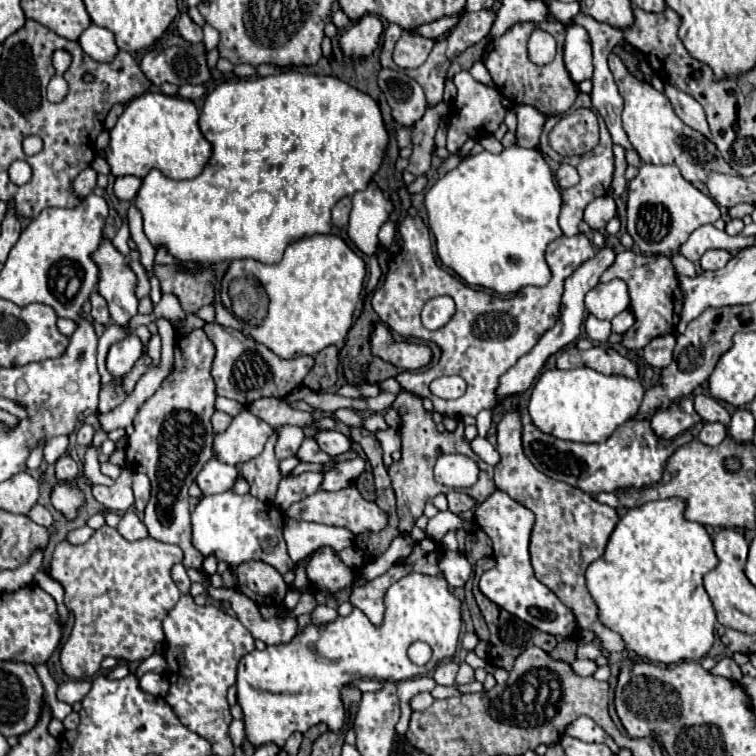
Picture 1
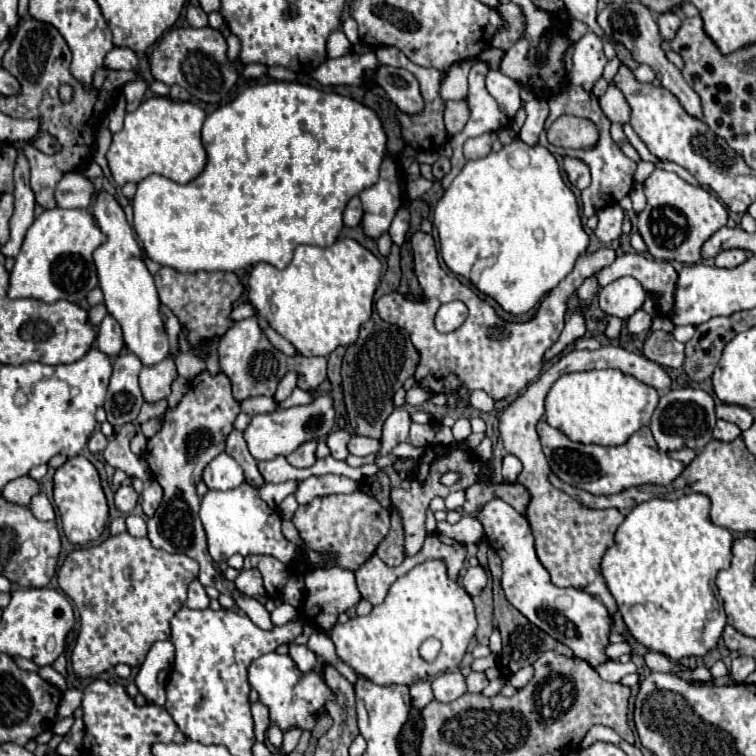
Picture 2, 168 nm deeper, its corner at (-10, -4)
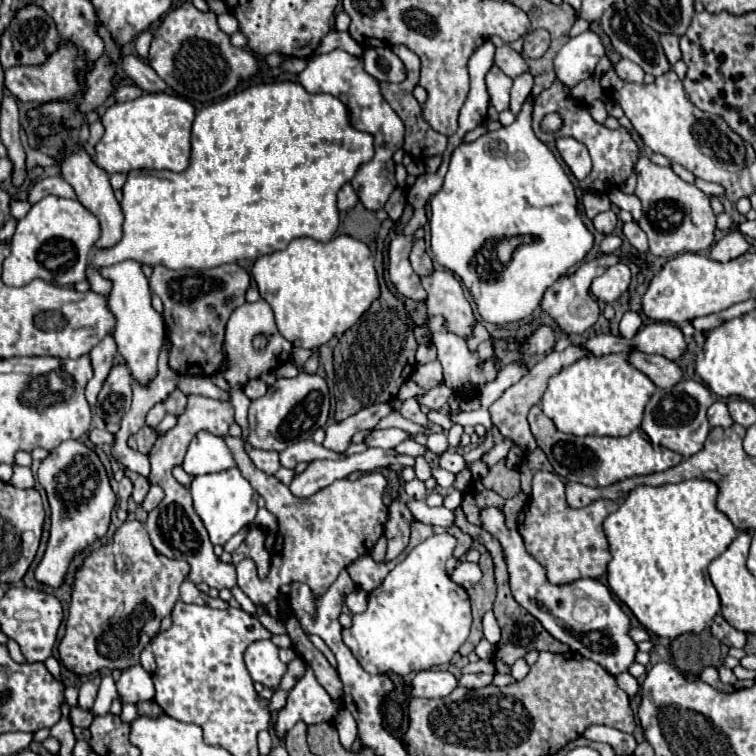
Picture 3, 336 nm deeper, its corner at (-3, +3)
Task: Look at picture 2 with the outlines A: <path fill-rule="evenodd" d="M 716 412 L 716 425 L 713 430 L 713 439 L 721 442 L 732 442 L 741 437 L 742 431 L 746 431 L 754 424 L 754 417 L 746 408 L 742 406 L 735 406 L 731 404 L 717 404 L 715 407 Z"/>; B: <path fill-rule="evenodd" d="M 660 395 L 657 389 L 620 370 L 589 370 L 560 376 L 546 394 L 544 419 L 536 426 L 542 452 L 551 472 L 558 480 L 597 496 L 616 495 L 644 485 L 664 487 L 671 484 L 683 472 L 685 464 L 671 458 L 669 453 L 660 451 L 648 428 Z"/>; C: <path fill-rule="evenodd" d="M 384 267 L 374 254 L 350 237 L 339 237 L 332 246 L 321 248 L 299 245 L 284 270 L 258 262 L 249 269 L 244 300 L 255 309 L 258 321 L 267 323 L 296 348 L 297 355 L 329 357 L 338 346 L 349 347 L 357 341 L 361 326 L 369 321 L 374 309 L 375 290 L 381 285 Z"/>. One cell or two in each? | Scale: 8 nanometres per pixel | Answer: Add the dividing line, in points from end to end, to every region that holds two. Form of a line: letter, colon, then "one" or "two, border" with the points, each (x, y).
A: two, border (716, 419), (730, 421), (742, 430)
B: two, border (543, 420), (562, 431), (574, 441), (607, 446), (622, 443), (642, 425), (647, 427)
C: one

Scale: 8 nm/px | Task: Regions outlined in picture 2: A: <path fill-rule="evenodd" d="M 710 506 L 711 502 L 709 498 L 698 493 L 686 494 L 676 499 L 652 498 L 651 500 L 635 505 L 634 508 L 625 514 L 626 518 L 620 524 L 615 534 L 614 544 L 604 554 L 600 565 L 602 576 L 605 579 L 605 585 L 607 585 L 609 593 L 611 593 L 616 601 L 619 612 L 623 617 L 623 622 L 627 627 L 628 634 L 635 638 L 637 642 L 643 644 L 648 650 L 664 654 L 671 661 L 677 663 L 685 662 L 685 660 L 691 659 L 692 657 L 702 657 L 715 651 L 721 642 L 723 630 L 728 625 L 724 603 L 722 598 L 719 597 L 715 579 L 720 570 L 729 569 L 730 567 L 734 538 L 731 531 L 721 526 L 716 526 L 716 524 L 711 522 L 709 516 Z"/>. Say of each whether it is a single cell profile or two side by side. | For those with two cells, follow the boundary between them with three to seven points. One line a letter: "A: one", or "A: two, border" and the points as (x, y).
A: one

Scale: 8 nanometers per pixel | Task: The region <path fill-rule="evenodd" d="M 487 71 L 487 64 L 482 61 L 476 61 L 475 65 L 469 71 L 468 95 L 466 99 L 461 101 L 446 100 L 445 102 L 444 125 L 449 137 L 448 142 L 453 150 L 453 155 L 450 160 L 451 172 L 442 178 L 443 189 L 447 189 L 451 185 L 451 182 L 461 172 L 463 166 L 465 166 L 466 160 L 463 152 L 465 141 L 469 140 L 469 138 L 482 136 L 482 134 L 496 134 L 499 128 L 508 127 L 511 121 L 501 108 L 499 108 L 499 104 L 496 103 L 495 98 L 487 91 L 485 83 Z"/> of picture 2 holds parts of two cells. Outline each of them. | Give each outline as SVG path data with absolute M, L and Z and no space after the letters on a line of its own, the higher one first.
M476 61L475 65L472 66L469 71L468 77L468 95L466 97L468 102L468 109L470 116L468 122L463 128L462 132L458 132L456 136L451 136L448 139L449 144L453 150L453 155L451 156L451 172L449 172L445 177L442 178L443 189L447 189L451 182L456 178L457 174L461 172L463 166L465 166L466 160L464 157L463 147L465 141L469 138L474 138L476 136L482 136L482 134L494 133L499 130L499 128L506 128L510 123L511 119L505 115L505 113L499 108L499 104L496 103L495 98L489 94L487 91L485 78L487 75L488 66L482 61Z
M467 99L461 101L446 100L444 125L448 137L456 136L458 132L462 132L468 122L469 116Z

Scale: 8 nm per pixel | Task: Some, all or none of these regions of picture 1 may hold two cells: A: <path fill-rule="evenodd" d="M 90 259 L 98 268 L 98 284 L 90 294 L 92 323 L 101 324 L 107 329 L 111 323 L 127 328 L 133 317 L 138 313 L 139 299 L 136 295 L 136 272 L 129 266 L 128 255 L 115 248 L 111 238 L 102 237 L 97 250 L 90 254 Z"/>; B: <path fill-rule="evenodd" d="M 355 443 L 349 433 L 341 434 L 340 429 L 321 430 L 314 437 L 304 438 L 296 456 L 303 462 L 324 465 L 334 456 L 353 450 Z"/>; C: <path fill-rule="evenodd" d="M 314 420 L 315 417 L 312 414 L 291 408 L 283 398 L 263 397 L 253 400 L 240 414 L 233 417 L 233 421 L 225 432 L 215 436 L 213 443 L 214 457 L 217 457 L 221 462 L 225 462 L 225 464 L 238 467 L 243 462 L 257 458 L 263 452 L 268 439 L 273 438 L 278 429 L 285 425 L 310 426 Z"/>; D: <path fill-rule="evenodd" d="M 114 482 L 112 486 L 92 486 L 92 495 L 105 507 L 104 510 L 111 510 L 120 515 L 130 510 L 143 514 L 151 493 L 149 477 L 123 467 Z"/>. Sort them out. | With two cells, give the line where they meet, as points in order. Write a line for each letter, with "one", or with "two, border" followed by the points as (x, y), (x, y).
A: two, border (96, 288), (105, 301), (109, 318), (112, 322)
B: two, border (314, 436), (319, 446), (332, 457)
C: two, border (245, 408), (254, 415), (271, 423), (277, 429)
D: two, border (133, 472), (131, 474), (133, 509)

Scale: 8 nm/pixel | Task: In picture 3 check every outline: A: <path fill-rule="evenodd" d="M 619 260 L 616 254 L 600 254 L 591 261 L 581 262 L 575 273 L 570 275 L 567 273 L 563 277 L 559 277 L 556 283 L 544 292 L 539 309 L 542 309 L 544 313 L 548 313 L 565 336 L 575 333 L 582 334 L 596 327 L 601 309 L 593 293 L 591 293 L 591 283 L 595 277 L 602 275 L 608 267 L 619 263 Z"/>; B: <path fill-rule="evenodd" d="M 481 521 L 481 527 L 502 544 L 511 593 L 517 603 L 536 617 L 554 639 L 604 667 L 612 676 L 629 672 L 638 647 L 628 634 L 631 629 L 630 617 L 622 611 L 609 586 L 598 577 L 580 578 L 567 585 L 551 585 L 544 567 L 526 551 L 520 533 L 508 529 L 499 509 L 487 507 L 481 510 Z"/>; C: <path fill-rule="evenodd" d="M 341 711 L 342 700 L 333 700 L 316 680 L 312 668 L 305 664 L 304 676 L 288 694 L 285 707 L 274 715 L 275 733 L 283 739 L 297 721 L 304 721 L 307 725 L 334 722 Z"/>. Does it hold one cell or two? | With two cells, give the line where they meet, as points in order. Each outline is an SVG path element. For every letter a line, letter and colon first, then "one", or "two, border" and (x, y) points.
A: one
B: one
C: one

